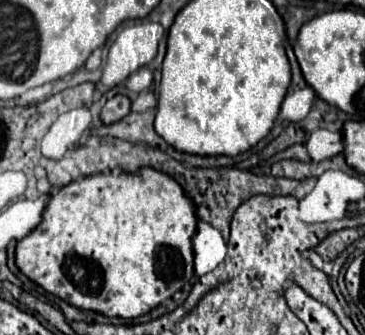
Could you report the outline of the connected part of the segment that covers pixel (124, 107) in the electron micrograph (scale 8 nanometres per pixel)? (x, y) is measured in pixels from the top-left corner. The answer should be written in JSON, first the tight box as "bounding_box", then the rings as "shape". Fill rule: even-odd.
{"bounding_box":[101,95,131,125],"shape":[[[115,95],[115,97],[111,97],[111,99],[105,103],[105,107],[103,107],[103,111],[101,111],[101,121],[103,121],[105,125],[111,125],[111,123],[123,119],[123,117],[131,111],[129,107],[131,107],[129,97],[125,97],[125,95]]]}

